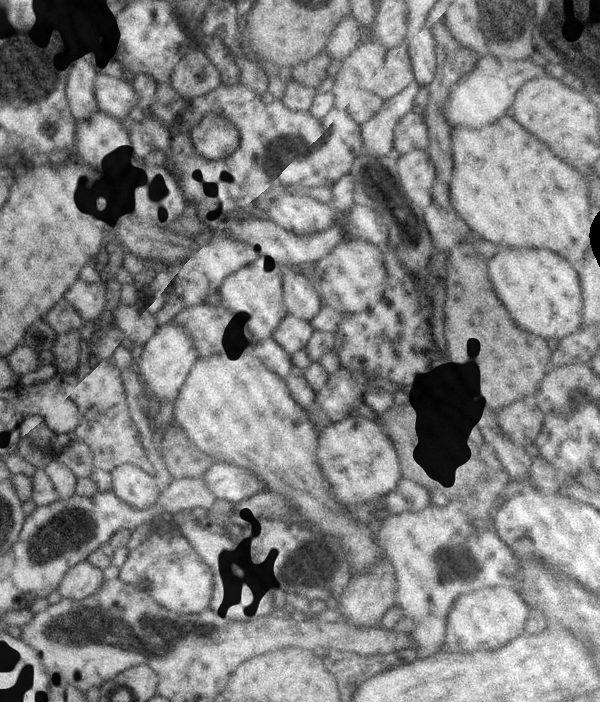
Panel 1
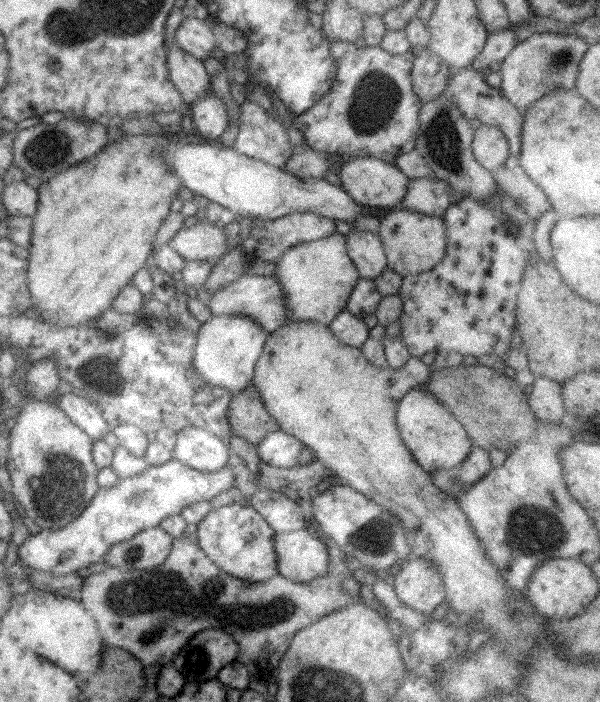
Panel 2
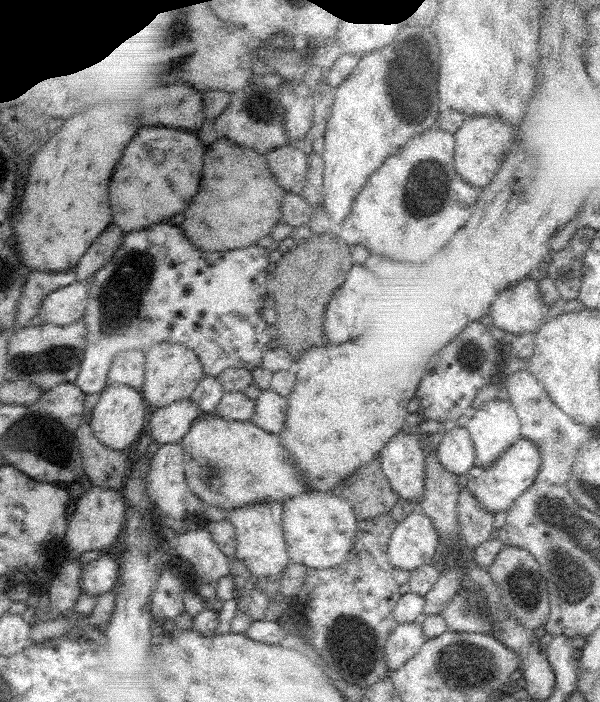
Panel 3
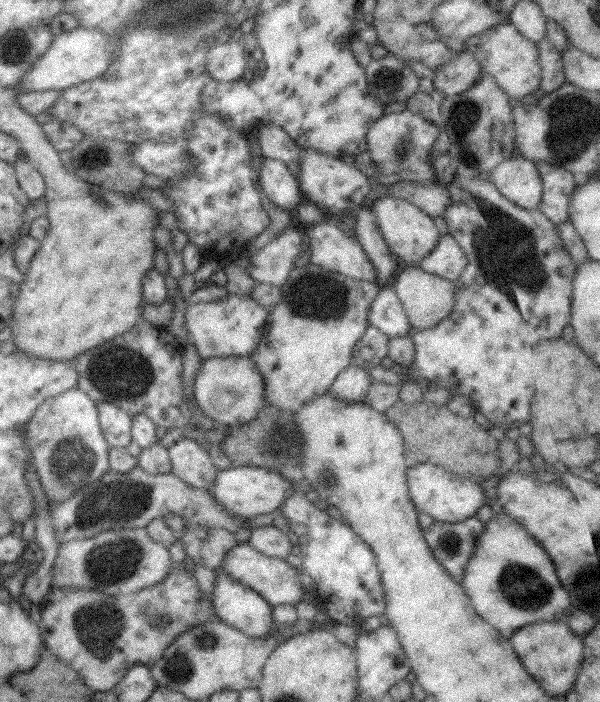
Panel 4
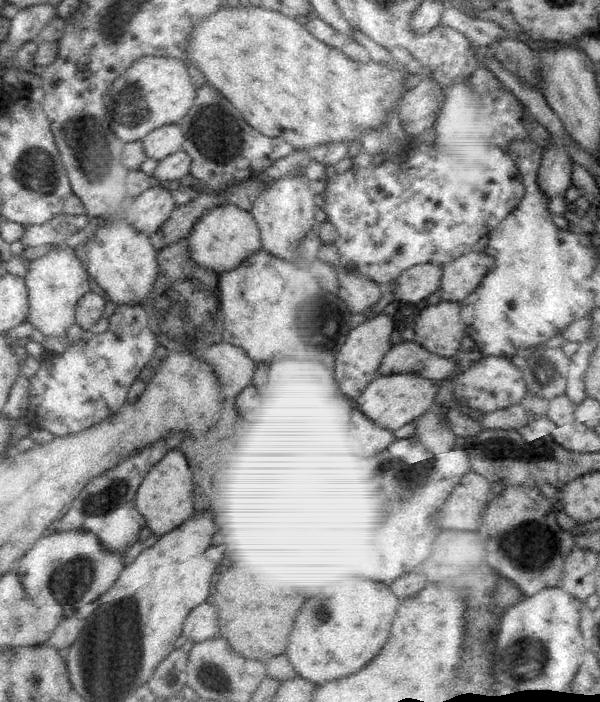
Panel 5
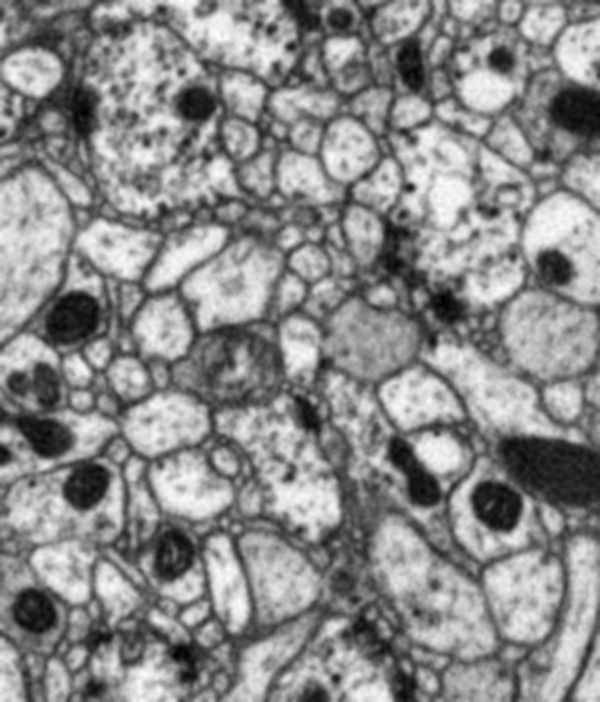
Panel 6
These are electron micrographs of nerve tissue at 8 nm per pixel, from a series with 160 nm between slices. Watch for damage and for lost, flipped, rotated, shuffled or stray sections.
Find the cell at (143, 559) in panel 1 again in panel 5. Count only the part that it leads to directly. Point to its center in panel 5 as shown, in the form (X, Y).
(6, 302)

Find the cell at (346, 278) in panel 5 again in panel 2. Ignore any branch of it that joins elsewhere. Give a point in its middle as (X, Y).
(199, 241)

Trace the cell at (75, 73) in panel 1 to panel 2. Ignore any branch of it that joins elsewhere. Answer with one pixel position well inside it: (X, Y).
(189, 74)

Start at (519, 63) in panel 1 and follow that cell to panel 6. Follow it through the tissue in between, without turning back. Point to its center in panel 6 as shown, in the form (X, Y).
(490, 74)

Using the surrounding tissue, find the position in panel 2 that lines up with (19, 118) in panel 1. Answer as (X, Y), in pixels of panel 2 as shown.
(110, 60)

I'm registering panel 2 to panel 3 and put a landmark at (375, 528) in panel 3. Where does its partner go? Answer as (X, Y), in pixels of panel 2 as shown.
(218, 418)

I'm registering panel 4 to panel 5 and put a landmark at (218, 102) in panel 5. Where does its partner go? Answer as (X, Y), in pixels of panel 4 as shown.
(94, 369)

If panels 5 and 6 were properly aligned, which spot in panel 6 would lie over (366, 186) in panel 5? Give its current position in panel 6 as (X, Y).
(120, 167)

